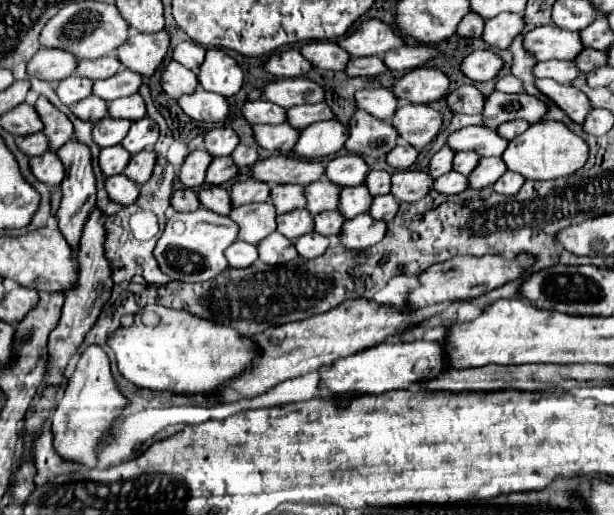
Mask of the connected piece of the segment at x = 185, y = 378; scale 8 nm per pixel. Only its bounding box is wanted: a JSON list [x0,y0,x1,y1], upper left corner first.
[107,306,259,394]

